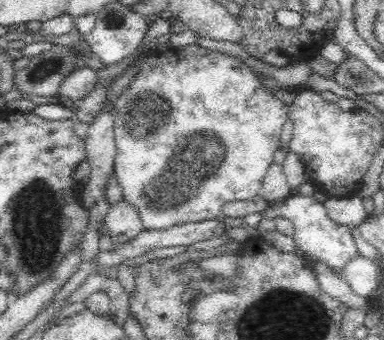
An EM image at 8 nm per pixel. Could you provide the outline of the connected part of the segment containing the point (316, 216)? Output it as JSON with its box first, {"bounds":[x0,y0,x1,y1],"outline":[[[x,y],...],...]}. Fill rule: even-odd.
{"bounds":[260,192,360,269],"outline":[[[294,192],[280,203],[276,203],[274,208],[270,208],[269,205],[260,214],[264,219],[273,219],[276,216],[288,218],[295,229],[293,239],[297,250],[315,256],[320,262],[330,267],[333,265],[344,269],[345,263],[350,257],[360,255],[352,239],[351,227],[332,221],[327,216],[323,203],[314,200],[313,196]]]}

